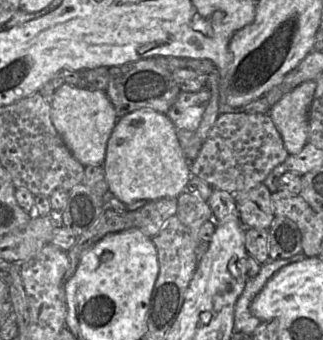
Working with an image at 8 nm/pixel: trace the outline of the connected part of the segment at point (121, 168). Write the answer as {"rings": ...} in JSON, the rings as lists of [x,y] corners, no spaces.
{"rings":[[[140,109],[118,118],[108,139],[103,163],[108,190],[125,205],[137,200],[154,201],[162,198],[177,198],[186,191],[191,178],[190,162],[180,146],[176,127],[166,116],[152,109]]]}

